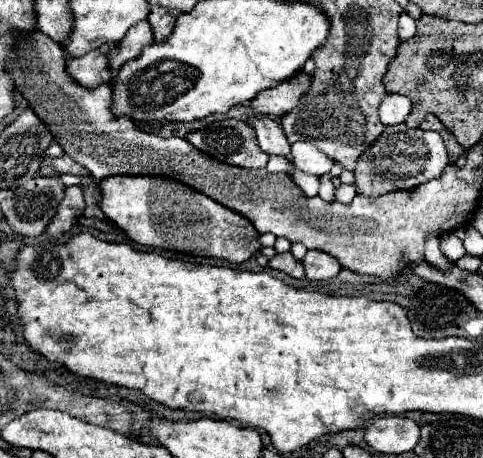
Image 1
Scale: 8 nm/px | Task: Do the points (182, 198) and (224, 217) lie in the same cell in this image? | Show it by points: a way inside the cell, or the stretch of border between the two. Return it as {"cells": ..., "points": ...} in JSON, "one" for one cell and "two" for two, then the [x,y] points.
{"cells":"one","points":[[206,202]]}

